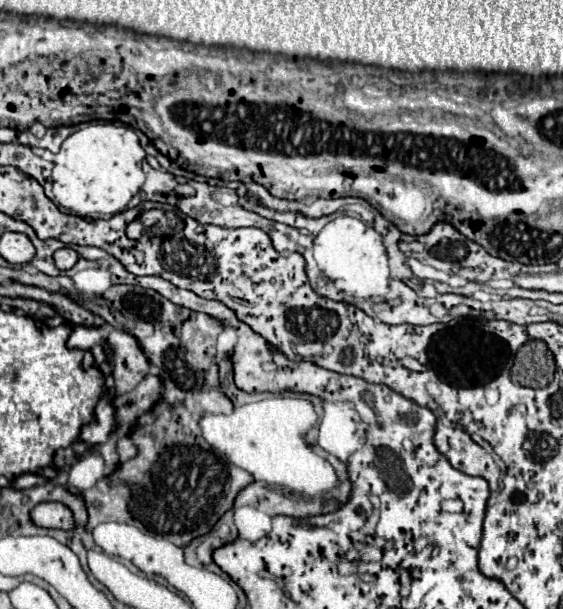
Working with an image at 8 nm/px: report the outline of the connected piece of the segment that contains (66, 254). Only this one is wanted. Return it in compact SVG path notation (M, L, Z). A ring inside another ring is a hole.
M62 248L54 254L54 264L58 270L70 270L78 260L78 254L72 248Z

